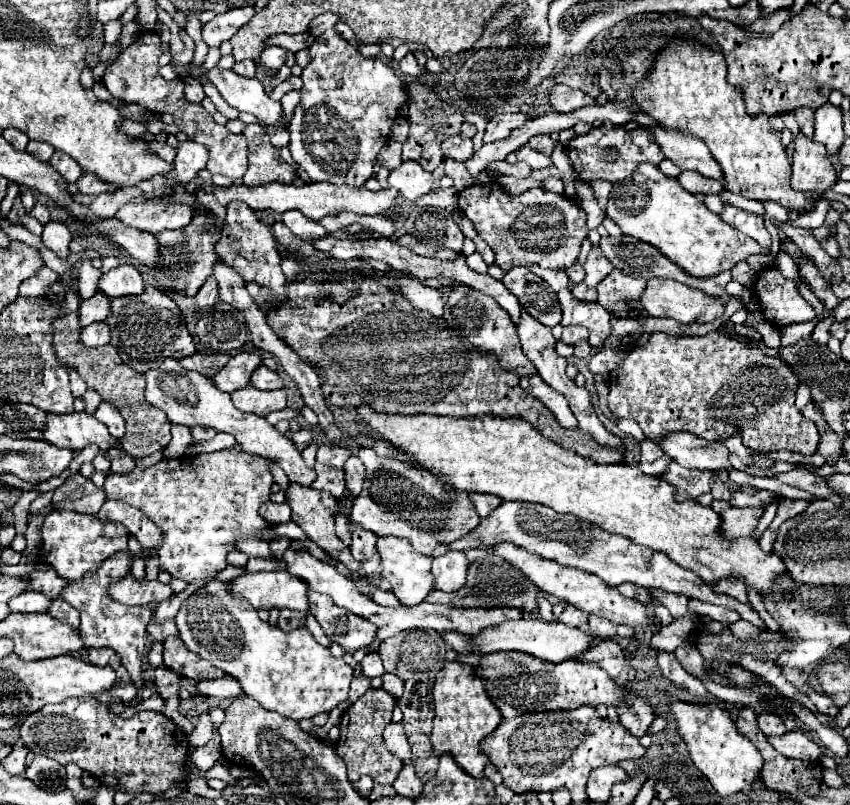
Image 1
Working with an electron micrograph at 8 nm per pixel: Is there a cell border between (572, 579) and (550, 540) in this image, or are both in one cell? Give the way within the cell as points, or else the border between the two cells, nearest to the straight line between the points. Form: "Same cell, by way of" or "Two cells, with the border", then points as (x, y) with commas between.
Two cells, with the border (525, 550), (530, 552), (531, 555), (540, 556), (540, 558), (551, 560), (562, 566), (577, 568), (600, 578)

